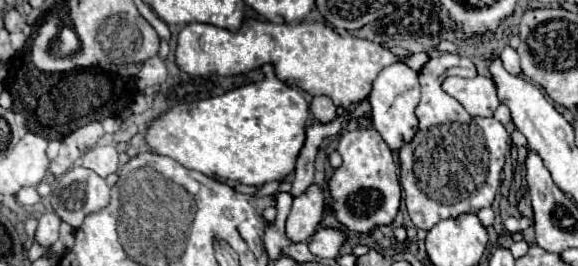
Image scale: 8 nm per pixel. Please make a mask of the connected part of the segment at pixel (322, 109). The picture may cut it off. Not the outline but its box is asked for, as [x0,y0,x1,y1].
[310,96,338,124]

